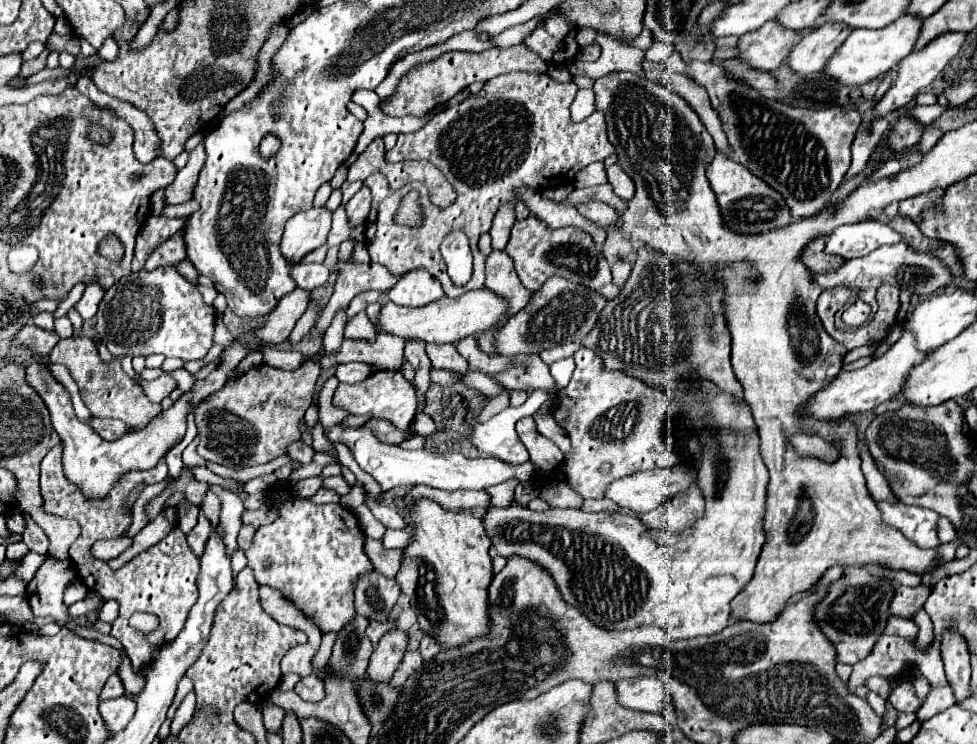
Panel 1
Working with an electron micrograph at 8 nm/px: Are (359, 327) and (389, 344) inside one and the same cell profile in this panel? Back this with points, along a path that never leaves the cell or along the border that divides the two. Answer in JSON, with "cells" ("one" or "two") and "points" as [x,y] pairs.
{"cells":"two","points":[[343,337],[351,338],[352,340],[374,341],[377,331]]}

